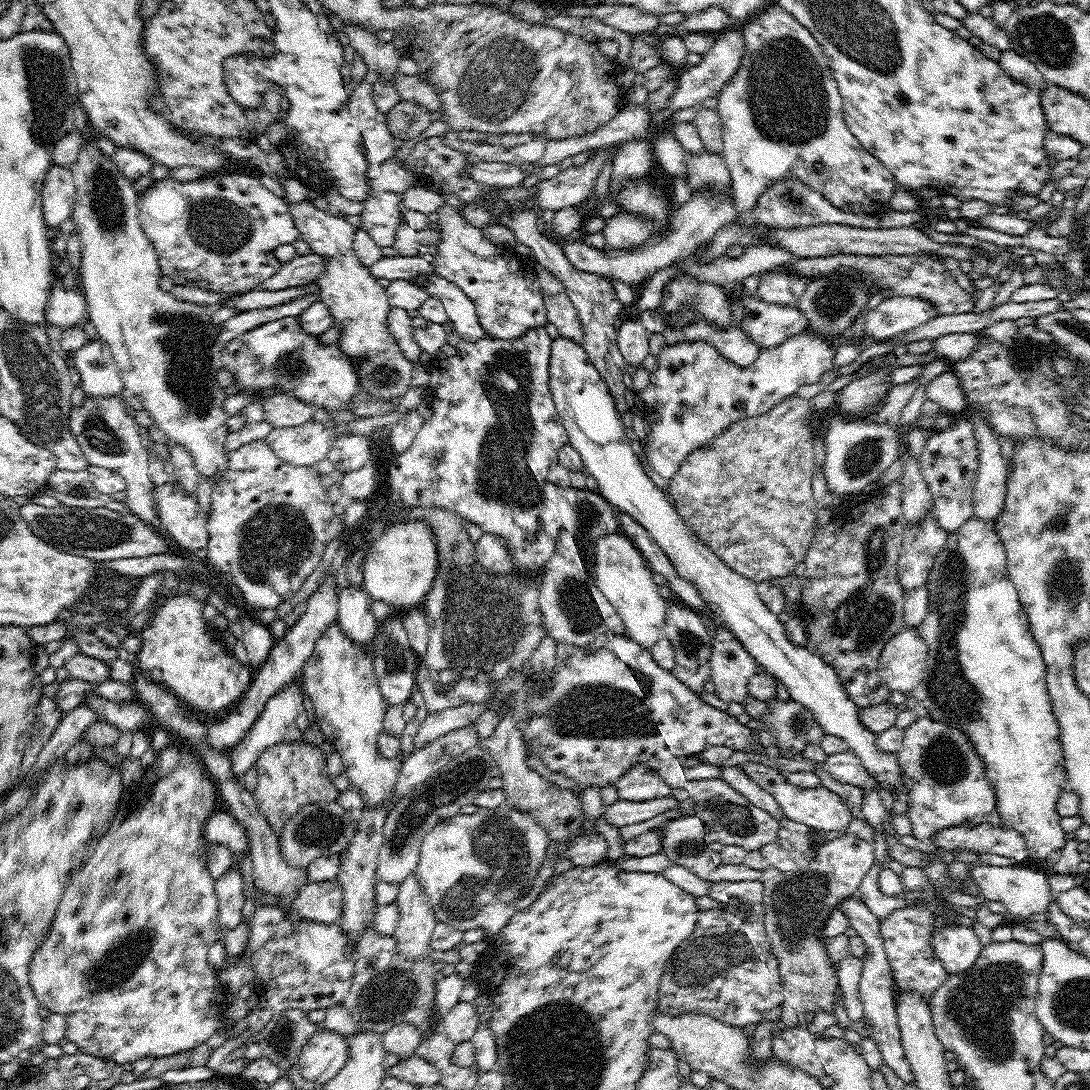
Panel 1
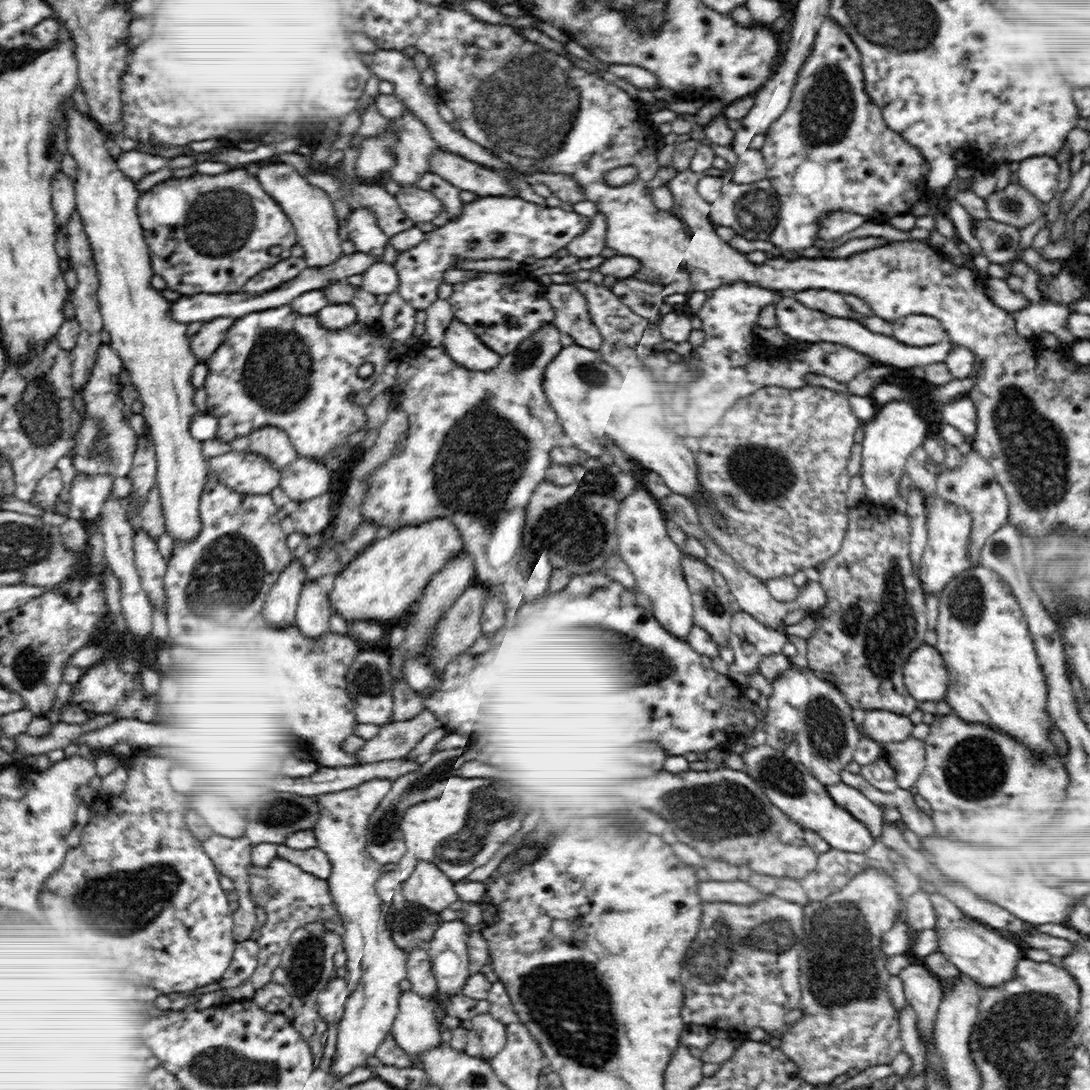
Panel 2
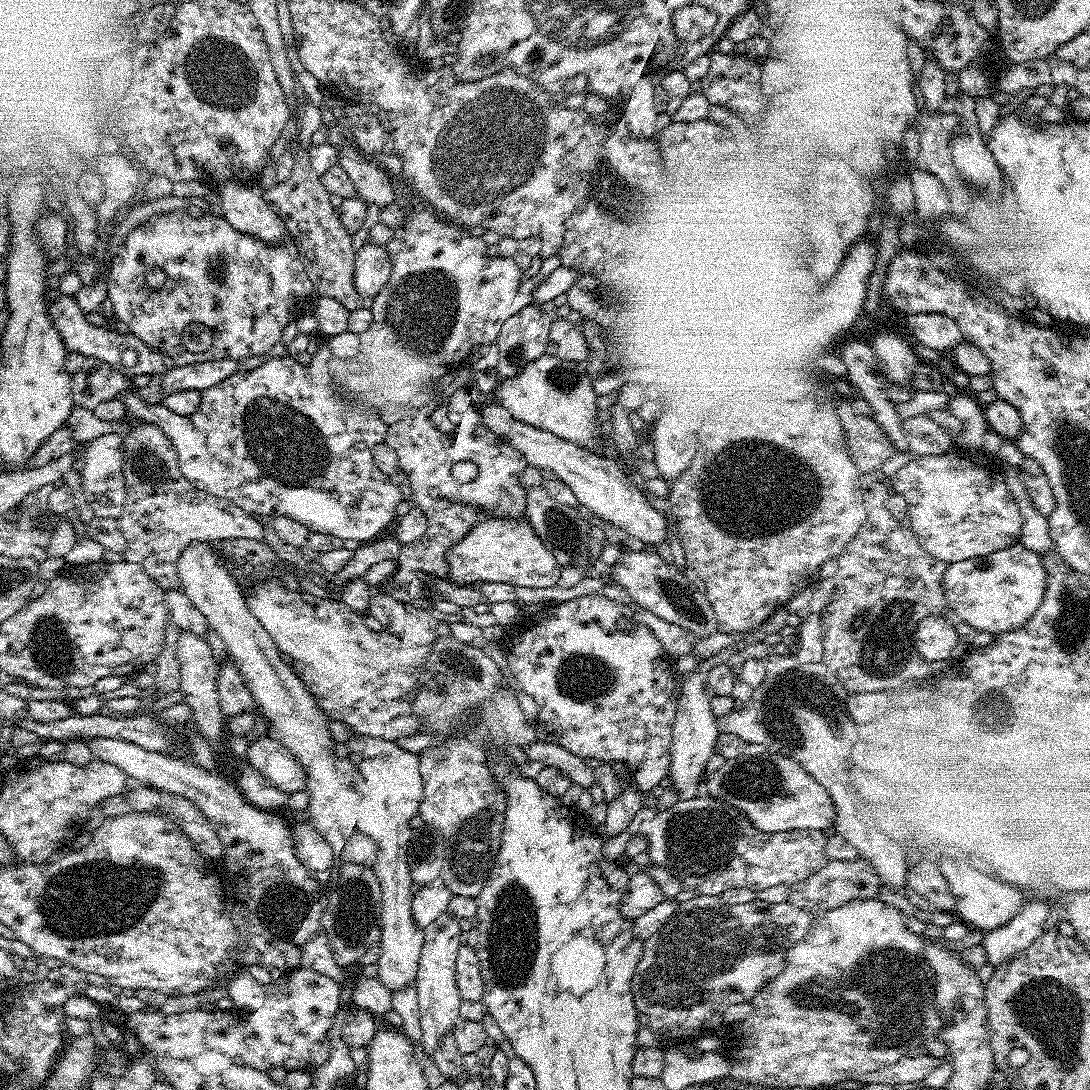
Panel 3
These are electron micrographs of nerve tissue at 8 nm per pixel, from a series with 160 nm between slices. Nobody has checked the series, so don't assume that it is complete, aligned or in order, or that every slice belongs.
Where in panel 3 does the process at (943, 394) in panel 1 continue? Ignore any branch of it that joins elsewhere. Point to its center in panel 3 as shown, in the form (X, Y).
(1003, 418)

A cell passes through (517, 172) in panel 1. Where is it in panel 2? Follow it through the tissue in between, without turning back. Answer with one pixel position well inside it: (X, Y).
(464, 175)

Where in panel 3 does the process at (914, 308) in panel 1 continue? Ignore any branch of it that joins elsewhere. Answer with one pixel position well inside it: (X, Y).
(938, 332)

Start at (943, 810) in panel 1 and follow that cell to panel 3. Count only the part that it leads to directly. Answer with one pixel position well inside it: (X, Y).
(1035, 692)

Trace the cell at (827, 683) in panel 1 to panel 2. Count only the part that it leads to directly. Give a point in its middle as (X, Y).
(599, 408)

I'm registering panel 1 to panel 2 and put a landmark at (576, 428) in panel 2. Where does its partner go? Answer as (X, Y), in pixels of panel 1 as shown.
(570, 431)

